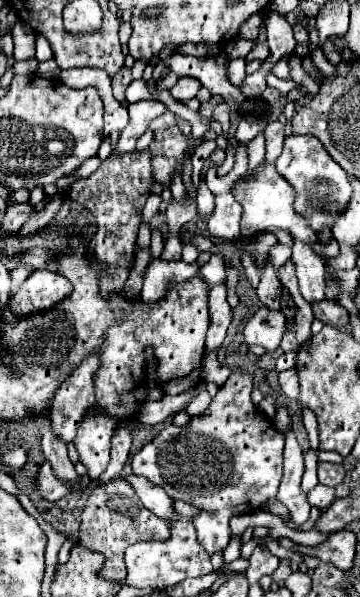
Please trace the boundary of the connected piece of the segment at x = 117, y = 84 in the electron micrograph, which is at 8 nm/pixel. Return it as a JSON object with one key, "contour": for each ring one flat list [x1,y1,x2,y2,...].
{"contour":[[124,66,122,68,122,72,116,72,114,76,112,76,112,88,114,88,114,98,118,100,118,102,124,102,124,90,126,90,126,86,132,82,132,76,130,76,130,70]]}

